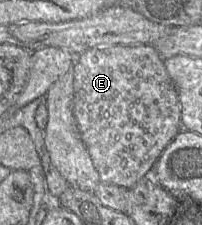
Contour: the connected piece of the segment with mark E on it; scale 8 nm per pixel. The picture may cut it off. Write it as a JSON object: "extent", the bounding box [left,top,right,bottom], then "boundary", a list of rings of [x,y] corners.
{"extent":[73,45,179,188],"boundary":[[[111,45],[76,56],[73,115],[100,181],[133,188],[179,133],[178,91],[152,45]]]}

